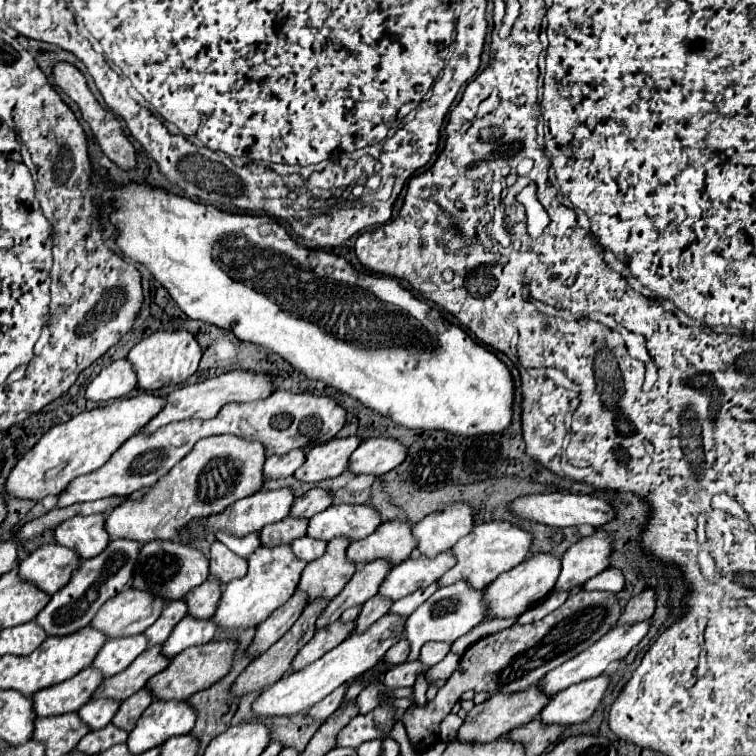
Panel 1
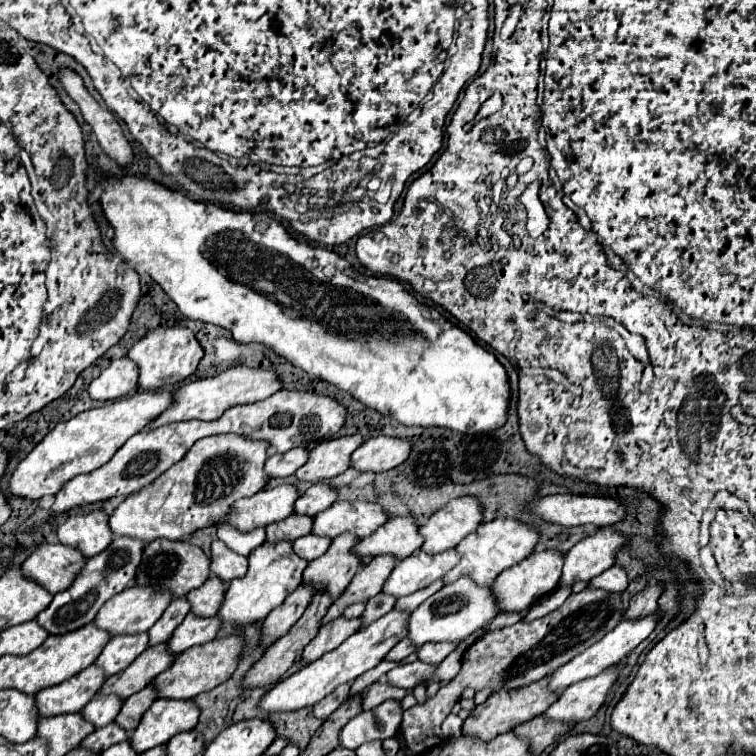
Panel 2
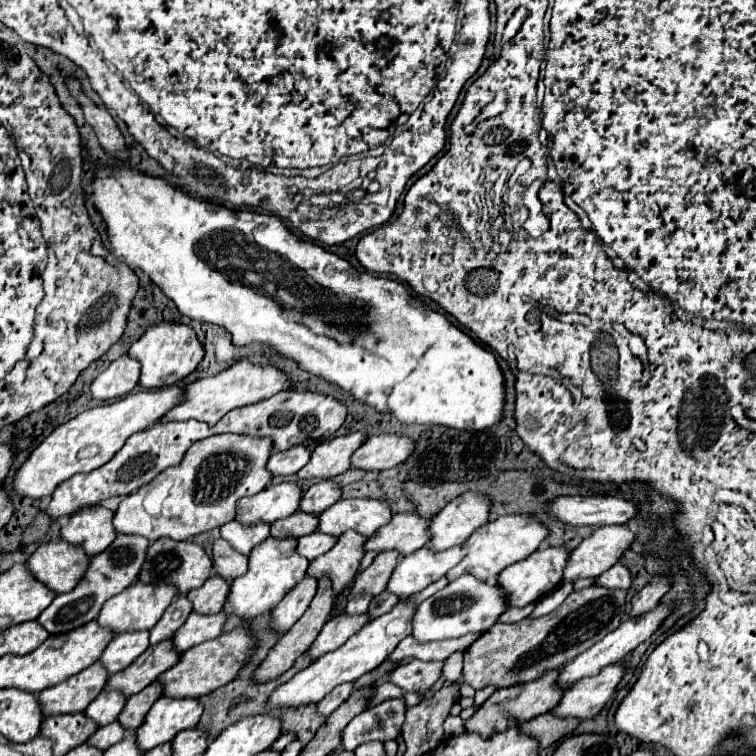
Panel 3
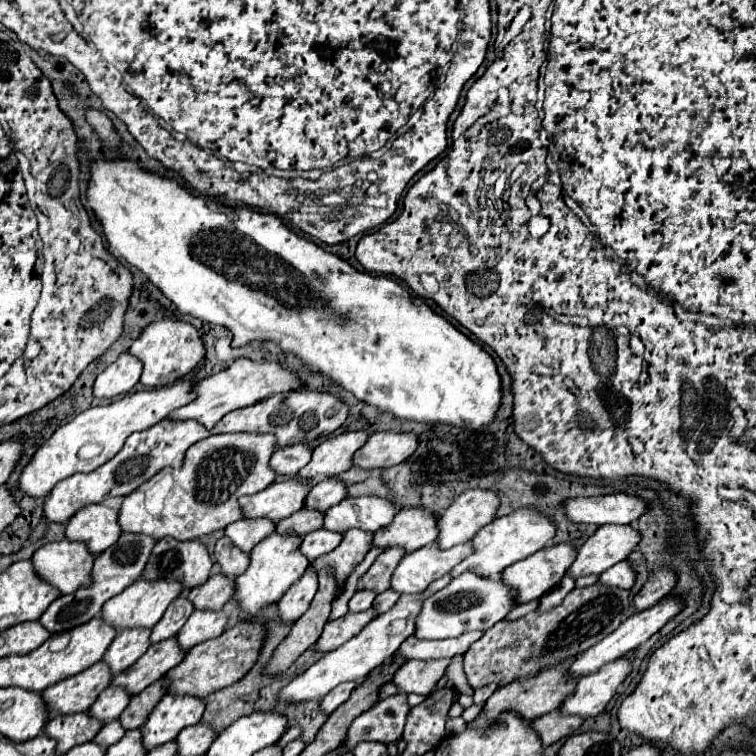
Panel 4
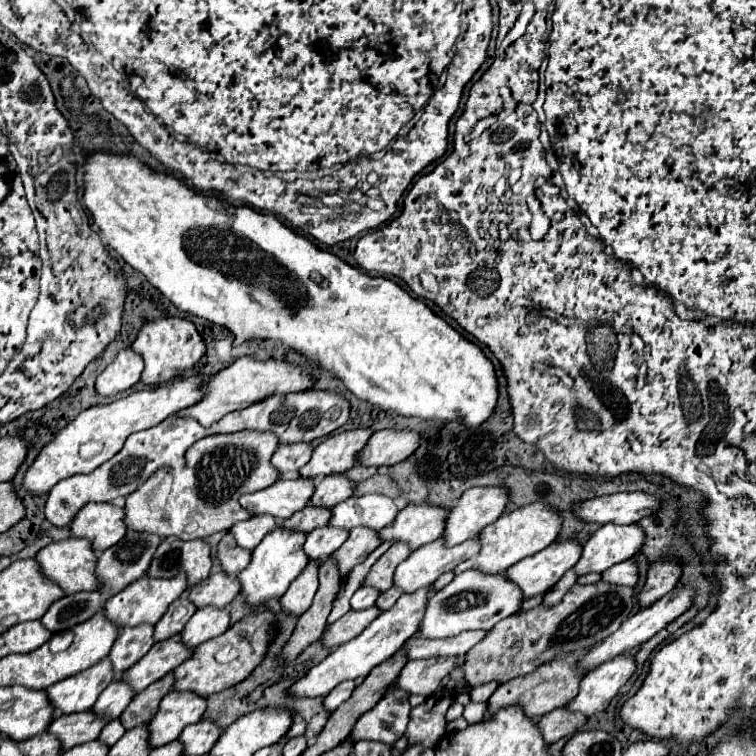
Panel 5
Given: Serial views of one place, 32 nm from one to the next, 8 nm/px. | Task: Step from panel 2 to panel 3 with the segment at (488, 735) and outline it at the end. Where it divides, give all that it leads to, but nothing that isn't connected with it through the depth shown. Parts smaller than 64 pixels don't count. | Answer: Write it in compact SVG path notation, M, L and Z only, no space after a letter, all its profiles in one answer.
M550 670L550 674L544 674L542 678L536 678L534 682L526 682L526 686L510 686L506 690L496 690L478 708L478 712L466 722L466 730L468 732L478 732L480 736L486 738L488 734L504 730L510 718L514 718L518 722L526 722L526 720L532 720L536 716L542 716L542 714L550 712L560 702L562 694L564 694L564 690L554 690L554 674L558 674L558 670Z

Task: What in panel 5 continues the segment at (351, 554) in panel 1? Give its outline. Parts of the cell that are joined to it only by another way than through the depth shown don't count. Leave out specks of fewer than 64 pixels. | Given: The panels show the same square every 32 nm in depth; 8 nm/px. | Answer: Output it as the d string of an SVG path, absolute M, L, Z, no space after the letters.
M408 504L392 524L380 530L380 538L406 542L410 548L420 548L434 538L442 536L442 530L446 526L446 514L450 510L438 504Z

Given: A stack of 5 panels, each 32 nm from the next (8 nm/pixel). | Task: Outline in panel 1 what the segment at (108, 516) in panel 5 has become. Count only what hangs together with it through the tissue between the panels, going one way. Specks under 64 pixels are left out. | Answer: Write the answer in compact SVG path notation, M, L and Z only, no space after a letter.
M78 514L62 522L54 532L56 532L56 542L82 554L80 556L82 560L94 558L110 542L104 514L92 514L92 516Z

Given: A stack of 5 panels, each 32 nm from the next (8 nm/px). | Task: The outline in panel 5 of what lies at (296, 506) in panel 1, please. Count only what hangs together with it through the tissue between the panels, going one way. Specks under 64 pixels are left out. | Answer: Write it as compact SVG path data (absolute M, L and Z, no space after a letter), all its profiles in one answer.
M330 474L318 484L310 504L314 504L314 506L330 506L332 508L338 502L344 502L346 498L350 498L354 488L356 488L356 482L348 480L344 474Z

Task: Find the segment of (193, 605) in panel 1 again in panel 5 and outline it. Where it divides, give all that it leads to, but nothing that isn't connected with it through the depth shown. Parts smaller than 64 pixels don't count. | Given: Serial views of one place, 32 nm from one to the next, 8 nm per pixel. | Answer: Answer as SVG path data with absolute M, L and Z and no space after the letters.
M226 572L210 574L206 580L190 588L188 598L198 606L220 606L226 608L238 596L238 580Z

